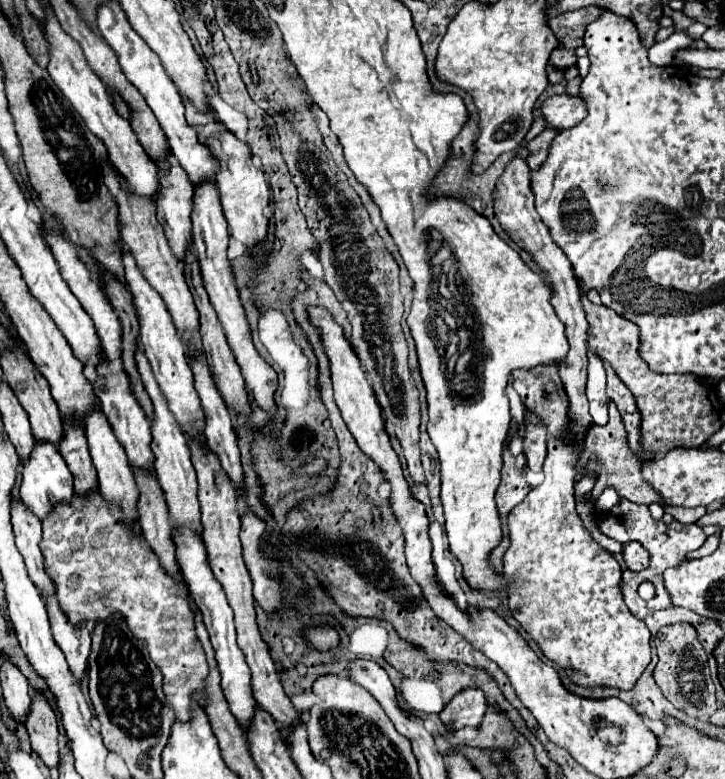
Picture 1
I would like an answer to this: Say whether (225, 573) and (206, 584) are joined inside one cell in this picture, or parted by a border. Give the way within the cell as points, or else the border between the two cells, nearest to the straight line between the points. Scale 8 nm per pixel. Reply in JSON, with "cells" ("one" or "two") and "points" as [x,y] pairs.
{"cells":"two","points":[[201,537],[207,549],[207,558],[212,568],[212,573],[214,573],[218,583],[222,585],[228,605],[232,608],[237,642],[244,655]]}

